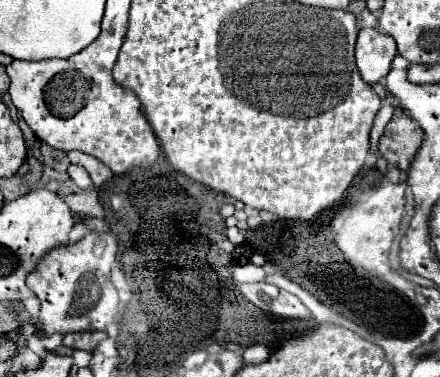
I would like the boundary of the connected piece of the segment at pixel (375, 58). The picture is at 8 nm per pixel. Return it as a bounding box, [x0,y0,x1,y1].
[355,28,397,84]

